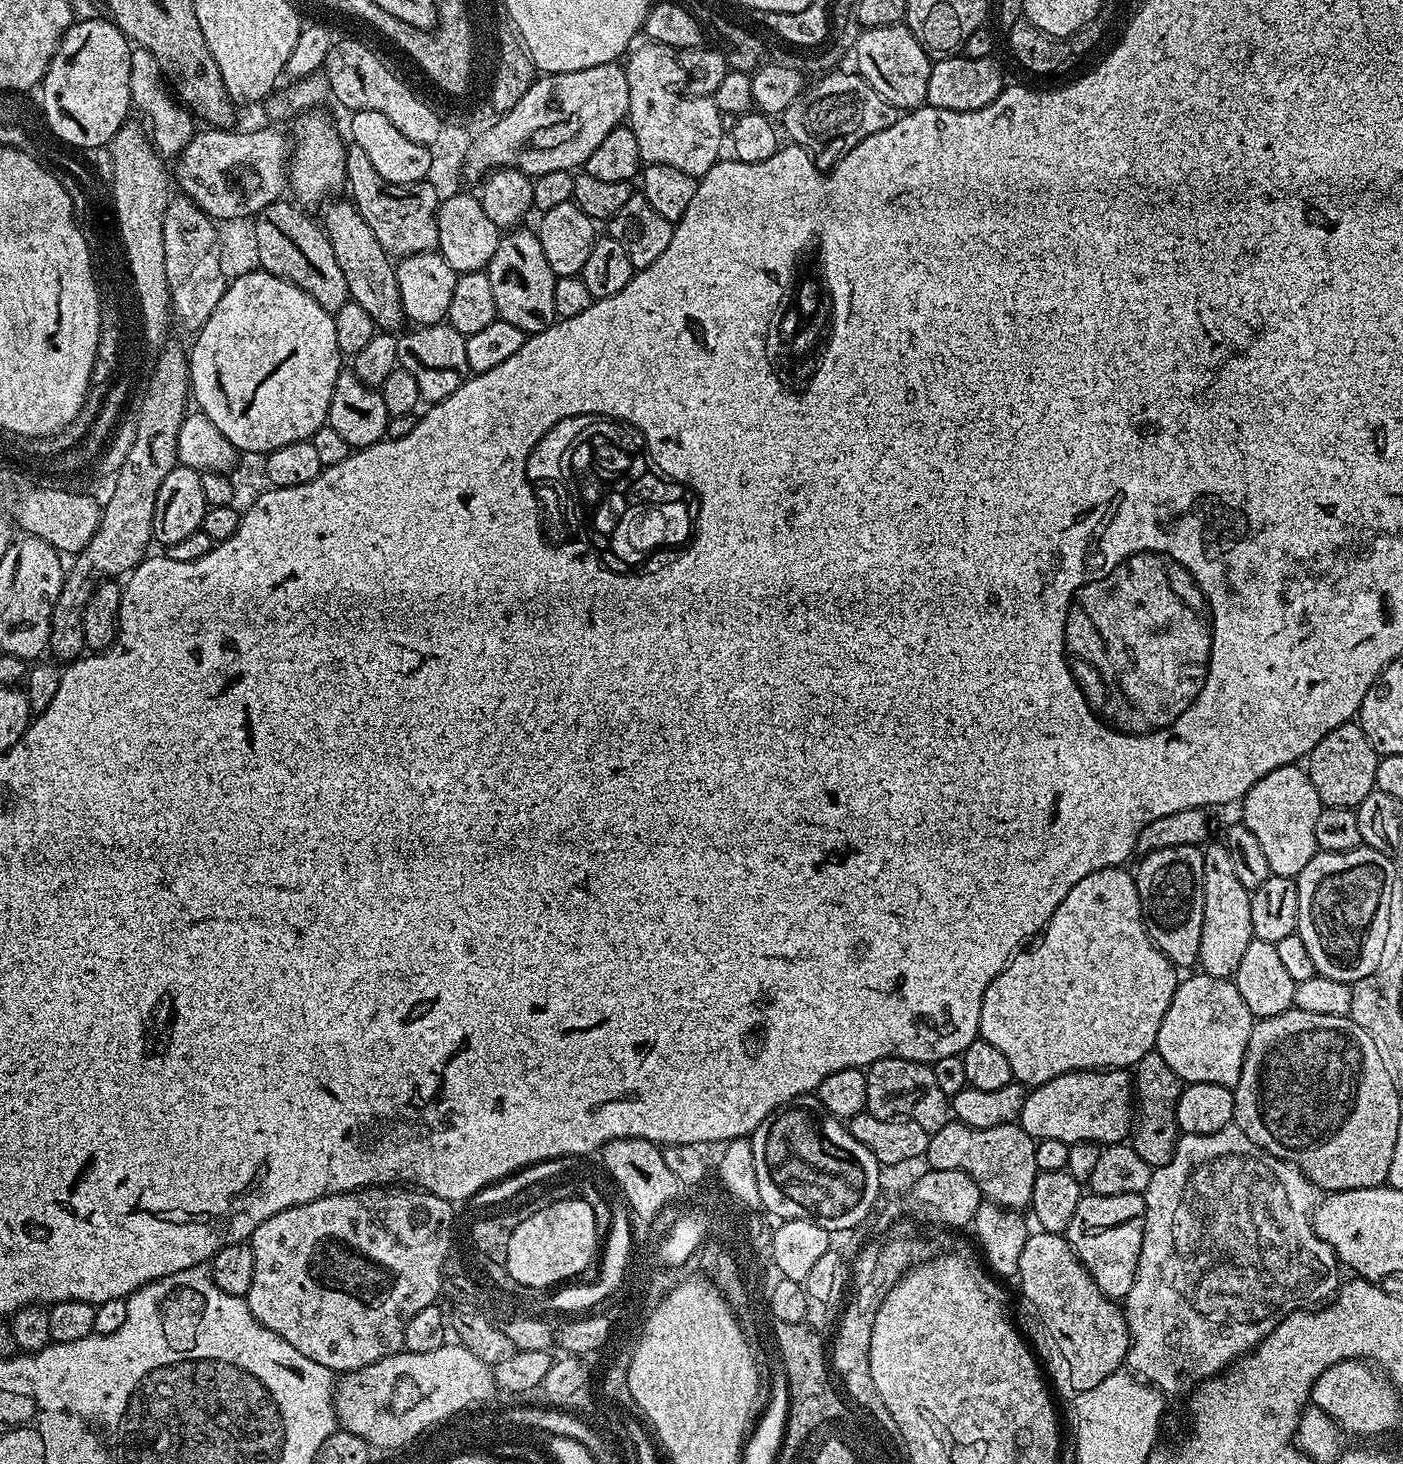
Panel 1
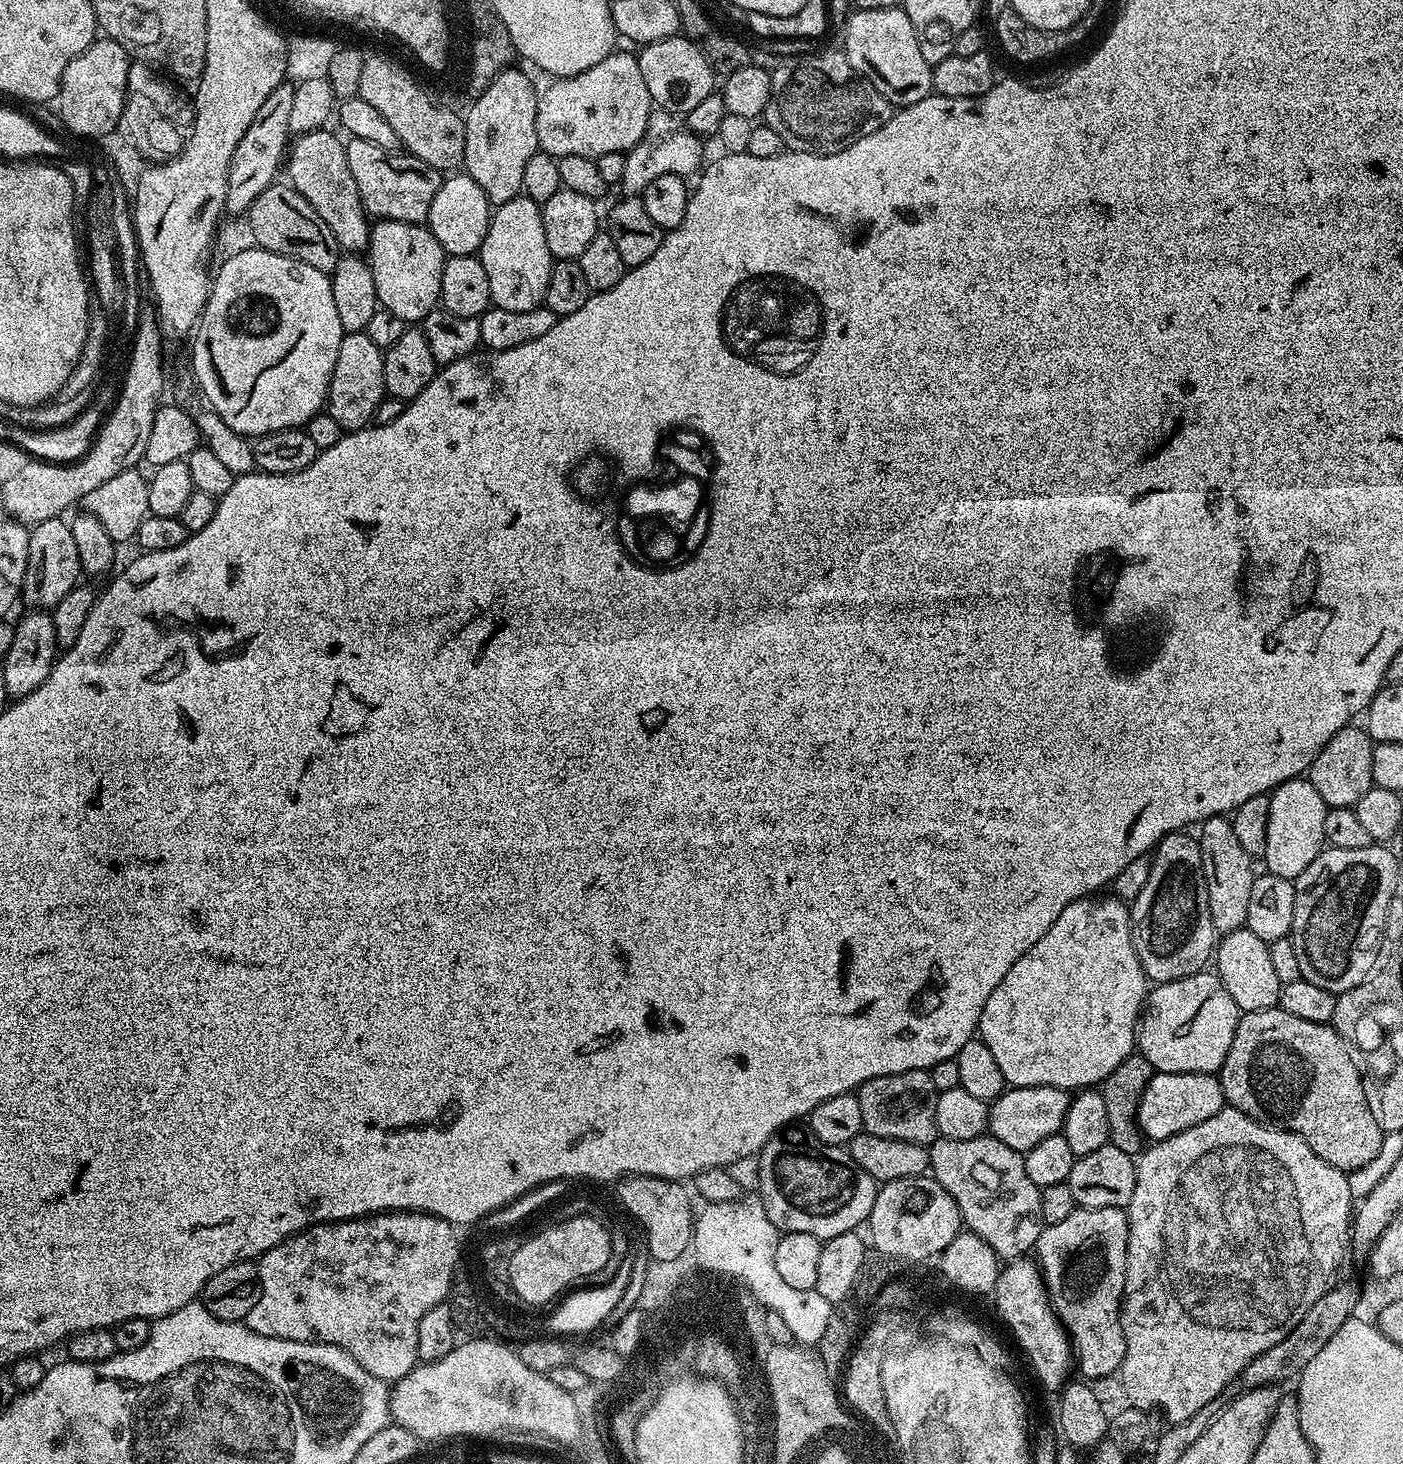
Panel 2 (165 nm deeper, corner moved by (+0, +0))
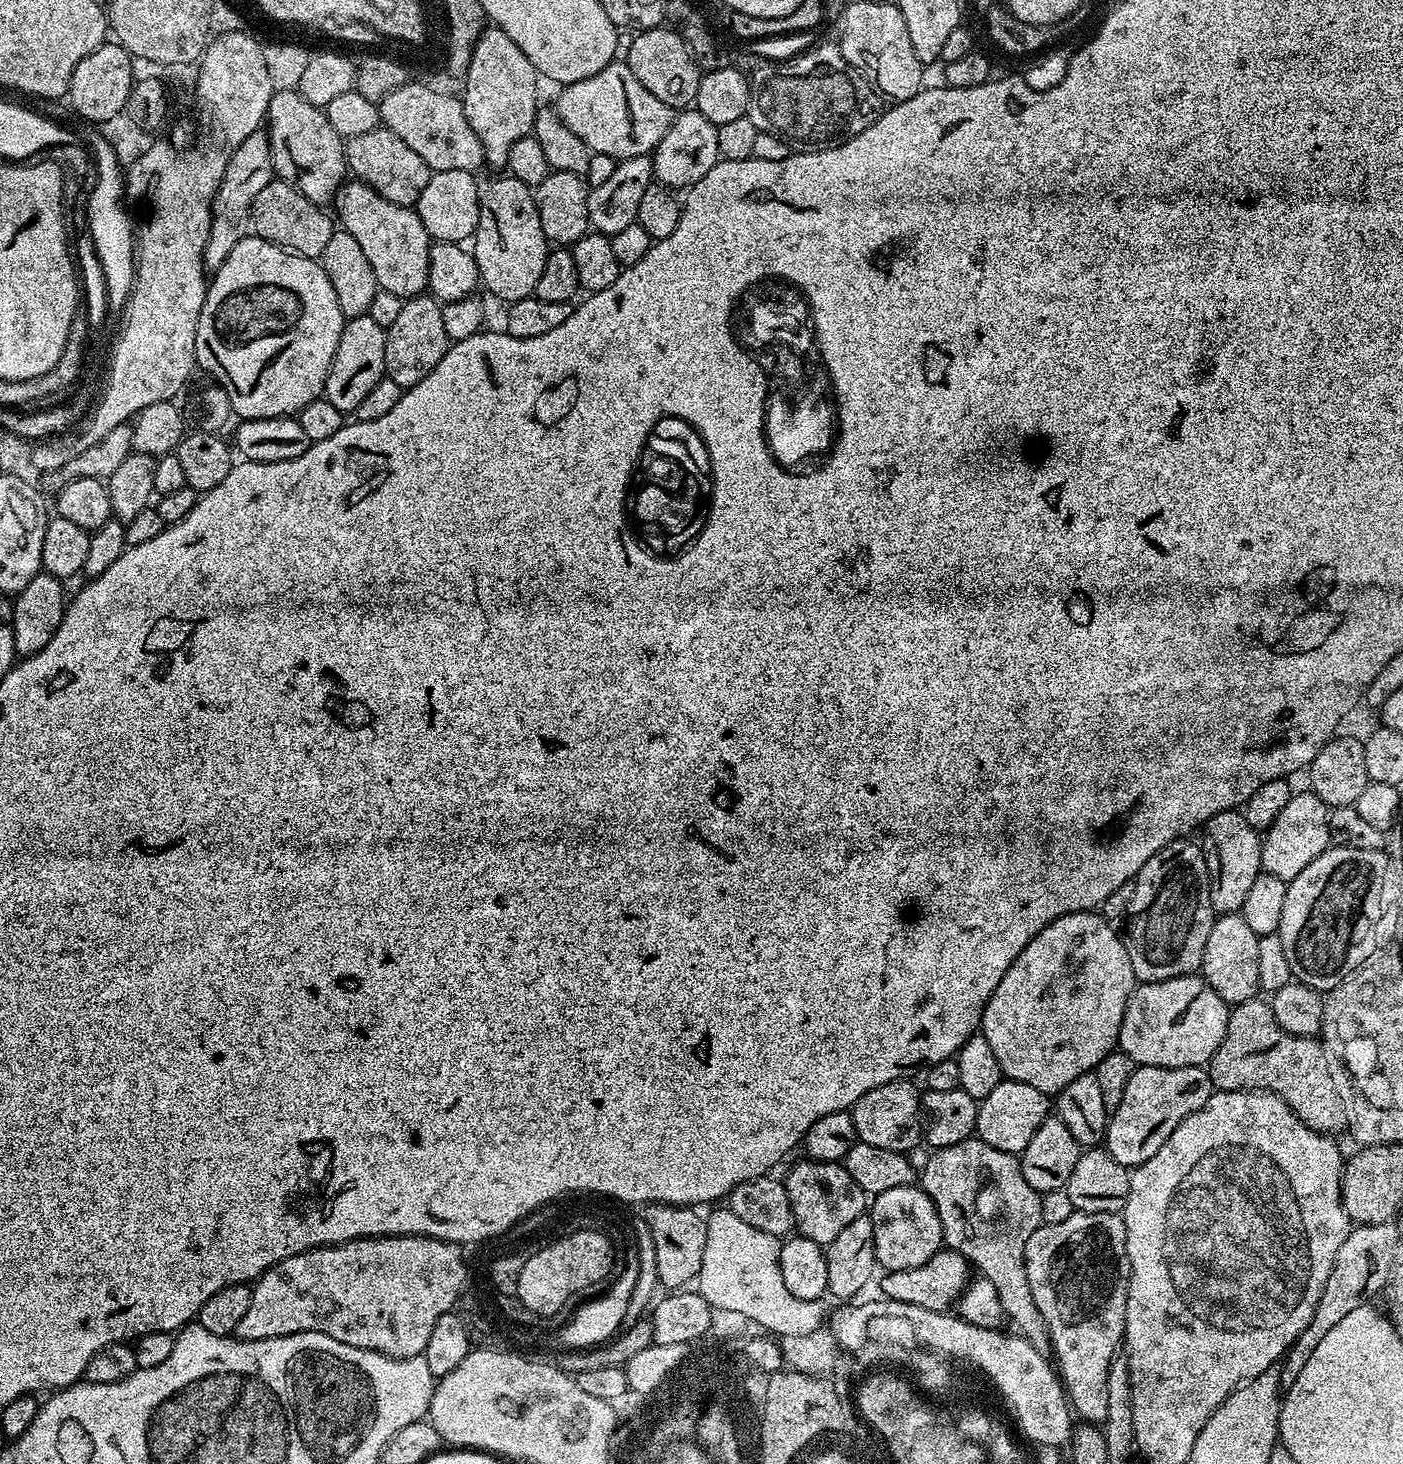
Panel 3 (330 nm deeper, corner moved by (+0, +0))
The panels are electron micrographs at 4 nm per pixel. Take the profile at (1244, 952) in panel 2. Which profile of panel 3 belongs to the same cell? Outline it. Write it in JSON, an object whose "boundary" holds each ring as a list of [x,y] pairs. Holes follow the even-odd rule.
{"boundary":[[[1220,914],[1212,921],[1210,938],[1206,938],[1206,950],[1202,954],[1200,972],[1202,979],[1216,991],[1225,1004],[1235,1006],[1247,1000],[1257,999],[1260,992],[1258,982],[1258,942],[1260,937],[1250,930],[1243,914]]]}

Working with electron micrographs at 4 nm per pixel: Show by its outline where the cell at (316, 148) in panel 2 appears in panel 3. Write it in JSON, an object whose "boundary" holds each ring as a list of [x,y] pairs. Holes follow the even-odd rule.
{"boundary":[[[298,90],[273,91],[266,117],[266,131],[270,142],[270,156],[272,158],[273,173],[287,184],[296,185],[296,189],[310,202],[324,206],[340,191],[340,185],[345,183],[348,172],[348,161],[344,158],[344,140],[330,126],[330,118],[326,118],[324,108],[314,106],[302,98]]]}

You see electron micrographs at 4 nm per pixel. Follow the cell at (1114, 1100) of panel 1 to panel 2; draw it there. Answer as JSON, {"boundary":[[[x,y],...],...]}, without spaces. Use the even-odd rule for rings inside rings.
{"boundary":[[[1034,1086],[1033,1088],[1009,1087],[997,1100],[991,1101],[988,1110],[988,1132],[1001,1140],[1010,1150],[1021,1154],[1029,1152],[1042,1138],[1057,1135],[1064,1127],[1069,1093],[1062,1088]]]}

